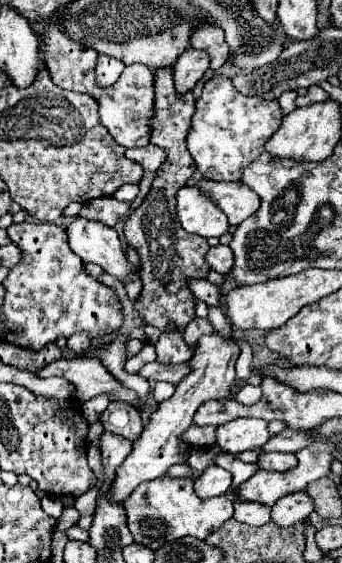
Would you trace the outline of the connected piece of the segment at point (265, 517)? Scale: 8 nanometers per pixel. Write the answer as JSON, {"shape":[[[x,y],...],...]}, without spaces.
{"shape":[[[237,502],[233,518],[249,526],[263,526],[271,522],[271,508],[259,502]]]}

